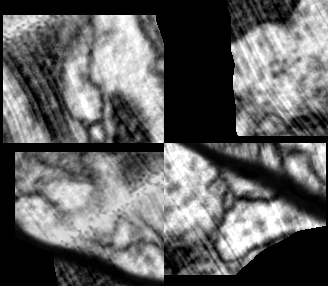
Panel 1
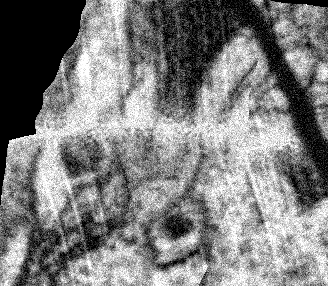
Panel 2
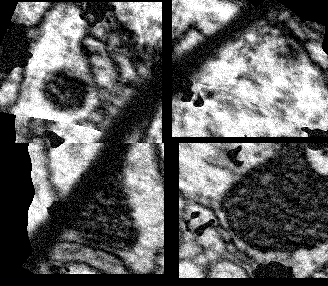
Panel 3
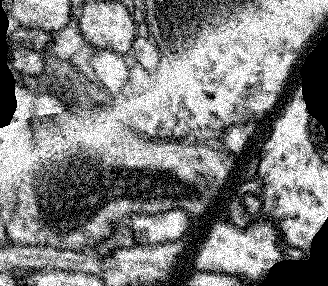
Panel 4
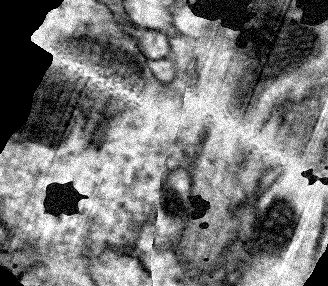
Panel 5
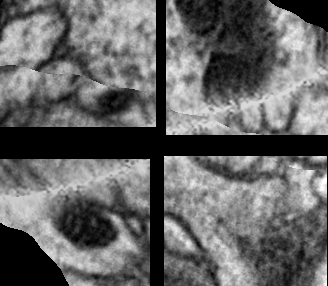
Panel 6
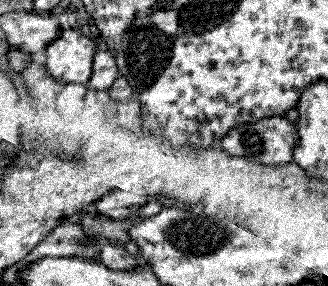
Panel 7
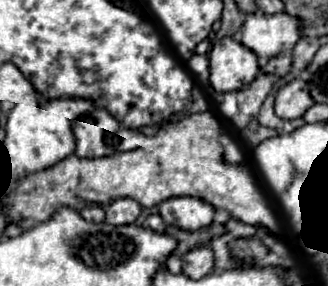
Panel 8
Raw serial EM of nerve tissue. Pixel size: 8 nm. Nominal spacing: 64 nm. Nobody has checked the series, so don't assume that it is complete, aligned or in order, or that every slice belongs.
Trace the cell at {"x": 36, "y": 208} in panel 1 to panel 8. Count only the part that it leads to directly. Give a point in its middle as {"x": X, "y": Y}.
{"x": 232, "y": 68}

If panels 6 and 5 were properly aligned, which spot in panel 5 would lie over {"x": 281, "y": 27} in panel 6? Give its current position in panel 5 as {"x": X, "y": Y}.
{"x": 52, "y": 34}

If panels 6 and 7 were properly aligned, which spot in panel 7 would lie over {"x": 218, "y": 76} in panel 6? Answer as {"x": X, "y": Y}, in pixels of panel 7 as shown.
{"x": 160, "y": 53}

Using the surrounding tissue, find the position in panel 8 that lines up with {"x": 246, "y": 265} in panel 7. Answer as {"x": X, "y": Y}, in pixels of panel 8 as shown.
{"x": 59, "y": 283}

